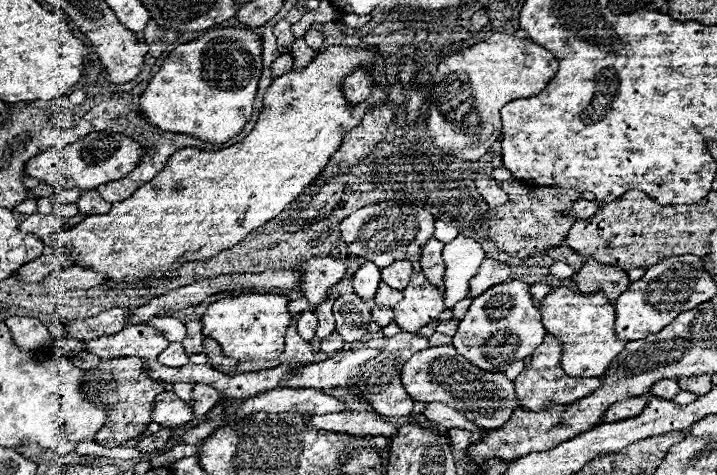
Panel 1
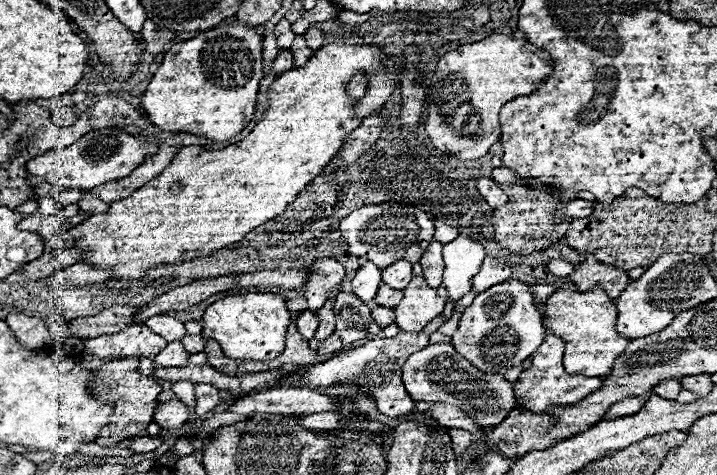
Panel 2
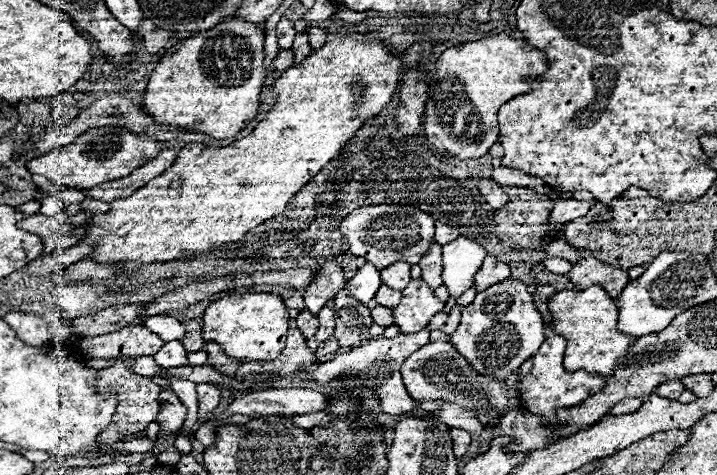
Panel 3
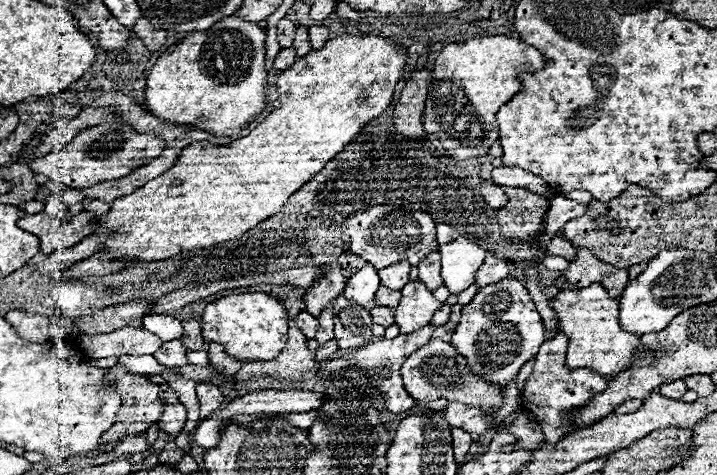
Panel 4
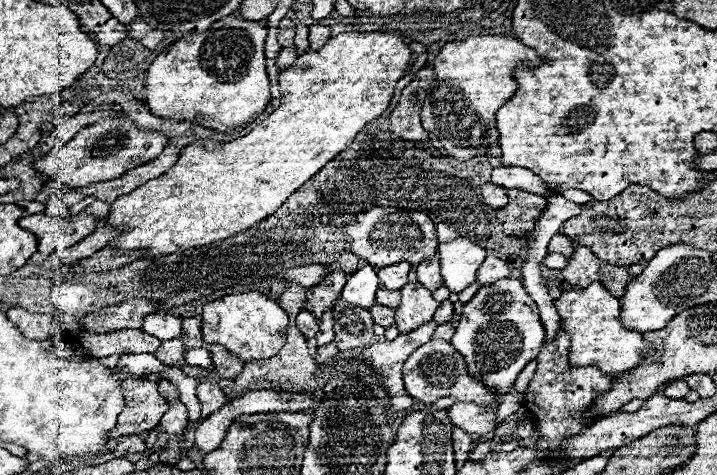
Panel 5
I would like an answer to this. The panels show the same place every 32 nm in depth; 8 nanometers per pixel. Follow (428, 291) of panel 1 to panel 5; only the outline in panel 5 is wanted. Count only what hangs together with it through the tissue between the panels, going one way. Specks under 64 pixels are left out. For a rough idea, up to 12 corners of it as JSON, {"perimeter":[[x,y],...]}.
{"perimeter":[[418,282],[400,292],[396,326],[412,332],[432,320],[440,302]]}

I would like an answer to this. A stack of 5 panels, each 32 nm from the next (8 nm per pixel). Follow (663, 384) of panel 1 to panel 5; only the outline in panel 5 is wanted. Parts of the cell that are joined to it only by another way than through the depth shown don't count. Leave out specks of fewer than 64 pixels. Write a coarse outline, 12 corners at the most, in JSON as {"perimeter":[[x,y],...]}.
{"perimeter":[[684,380],[666,384],[664,396],[684,398],[690,388]]}

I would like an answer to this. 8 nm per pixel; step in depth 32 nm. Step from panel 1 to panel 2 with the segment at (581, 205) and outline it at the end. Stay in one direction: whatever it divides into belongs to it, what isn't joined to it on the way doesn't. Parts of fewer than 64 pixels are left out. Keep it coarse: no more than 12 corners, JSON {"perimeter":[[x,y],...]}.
{"perimeter":[[572,200],[556,210],[558,218],[584,218],[596,202]]}

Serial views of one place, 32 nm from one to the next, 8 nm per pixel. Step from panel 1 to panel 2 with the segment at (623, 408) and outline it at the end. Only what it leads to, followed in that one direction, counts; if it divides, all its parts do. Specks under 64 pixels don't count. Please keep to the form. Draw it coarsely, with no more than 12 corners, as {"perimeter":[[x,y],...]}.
{"perimeter":[[648,396],[616,402],[604,416],[614,420],[640,412]]}

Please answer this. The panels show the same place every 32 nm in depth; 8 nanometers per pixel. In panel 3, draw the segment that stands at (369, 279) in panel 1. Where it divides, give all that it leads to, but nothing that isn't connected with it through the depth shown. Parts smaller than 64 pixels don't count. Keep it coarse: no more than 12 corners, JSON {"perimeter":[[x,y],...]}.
{"perimeter":[[368,262],[348,282],[348,294],[368,304],[380,288],[380,270]]}

